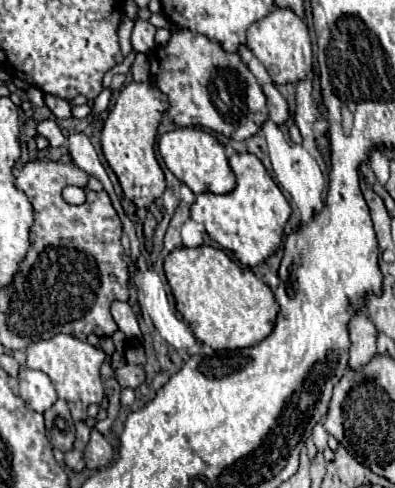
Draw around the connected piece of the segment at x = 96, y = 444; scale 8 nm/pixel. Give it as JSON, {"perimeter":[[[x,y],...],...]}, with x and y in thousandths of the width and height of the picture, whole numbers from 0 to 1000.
{"perimeter":[[[228,877],[228,906],[218,910],[218,922],[213,922],[218,959],[248,963],[248,959],[273,955],[278,943],[284,943],[284,914],[243,877]]]}

